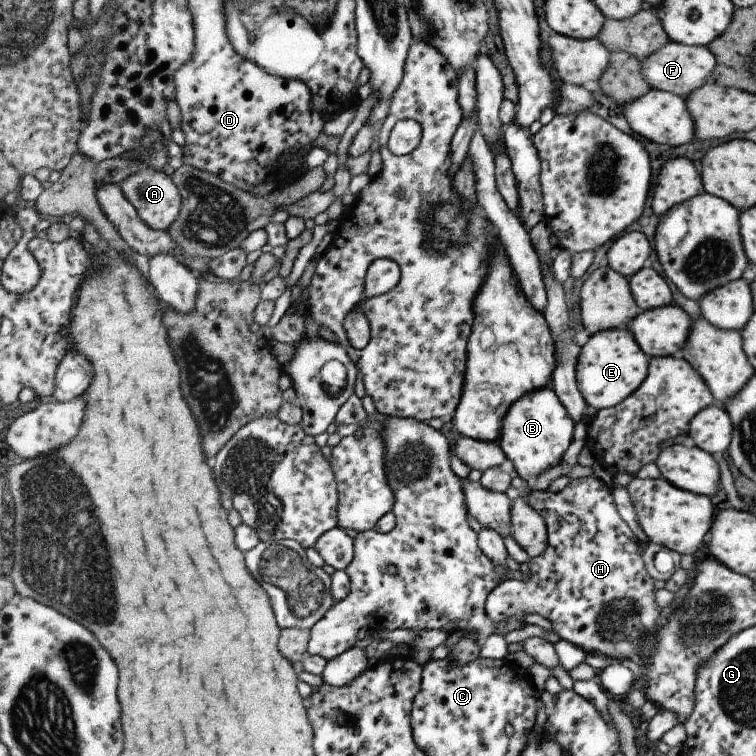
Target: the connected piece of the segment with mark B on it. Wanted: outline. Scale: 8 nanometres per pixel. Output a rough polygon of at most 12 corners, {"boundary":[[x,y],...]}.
{"boundary":[[553,386],[508,410],[500,444],[525,481],[563,461],[576,422]]}

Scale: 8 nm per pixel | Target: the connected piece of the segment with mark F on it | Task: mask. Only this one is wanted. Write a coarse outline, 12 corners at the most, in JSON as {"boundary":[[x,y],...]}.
{"boundary":[[672,40],[642,61],[653,89],[685,98],[709,81],[707,46]]}

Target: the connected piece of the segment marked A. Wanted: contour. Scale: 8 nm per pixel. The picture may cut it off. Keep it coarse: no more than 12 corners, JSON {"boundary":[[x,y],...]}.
{"boundary":[[146,166],[125,196],[155,230],[169,231],[184,206],[173,177]]}

